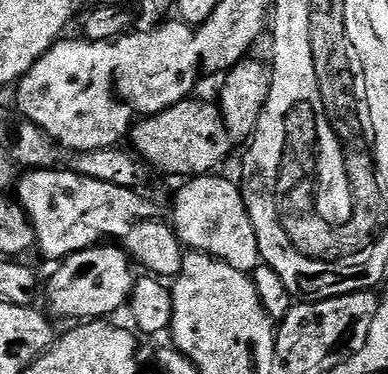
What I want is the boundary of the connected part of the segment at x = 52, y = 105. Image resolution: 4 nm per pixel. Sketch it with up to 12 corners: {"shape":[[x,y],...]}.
{"shape":[[63,38],[18,80],[21,118],[69,151],[121,144],[136,111],[100,42]]}

